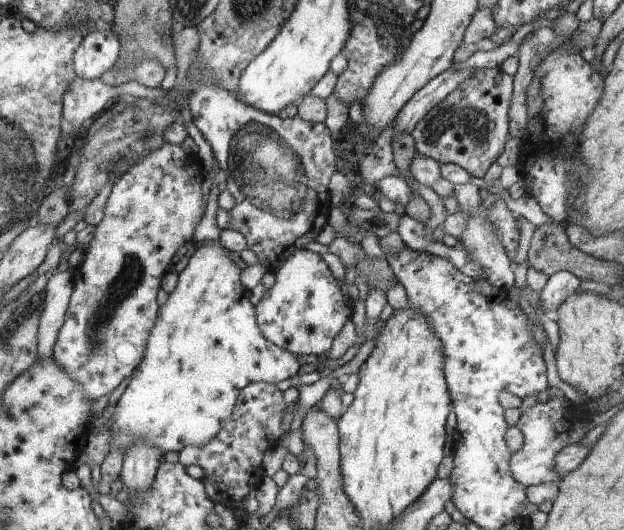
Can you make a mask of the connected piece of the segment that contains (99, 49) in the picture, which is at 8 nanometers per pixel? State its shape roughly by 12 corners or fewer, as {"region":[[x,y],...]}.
{"region":[[114,30],[89,33],[75,54],[77,76],[102,79],[120,60]]}

